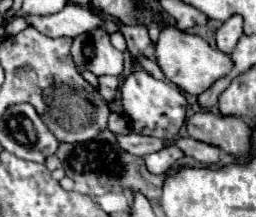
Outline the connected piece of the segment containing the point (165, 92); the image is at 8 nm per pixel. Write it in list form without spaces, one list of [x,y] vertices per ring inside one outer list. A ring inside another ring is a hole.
[[[138,68],[120,86],[120,96],[122,96],[124,112],[130,118],[130,126],[136,134],[168,138],[168,140],[176,138],[176,134],[182,128],[184,118],[186,118],[186,98],[178,86],[156,80],[148,72]]]

